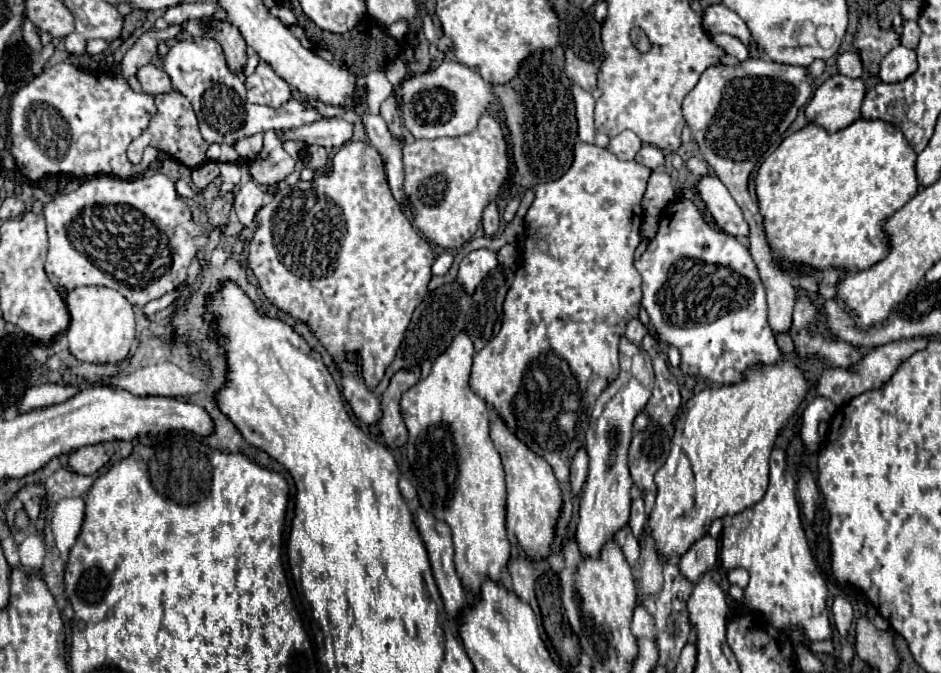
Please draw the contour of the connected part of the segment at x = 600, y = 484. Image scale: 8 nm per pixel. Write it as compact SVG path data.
M622 338L620 342L620 376L600 394L590 414L590 428L586 432L586 450L590 456L590 472L588 480L580 494L580 512L578 512L578 528L576 528L576 544L584 558L600 558L600 550L606 542L614 540L616 532L628 524L630 520L630 490L632 478L628 472L628 448L632 440L632 422L638 412L644 410L650 394L654 370L652 362L646 358L648 380L638 380L634 374L634 360L642 354L638 346Z

